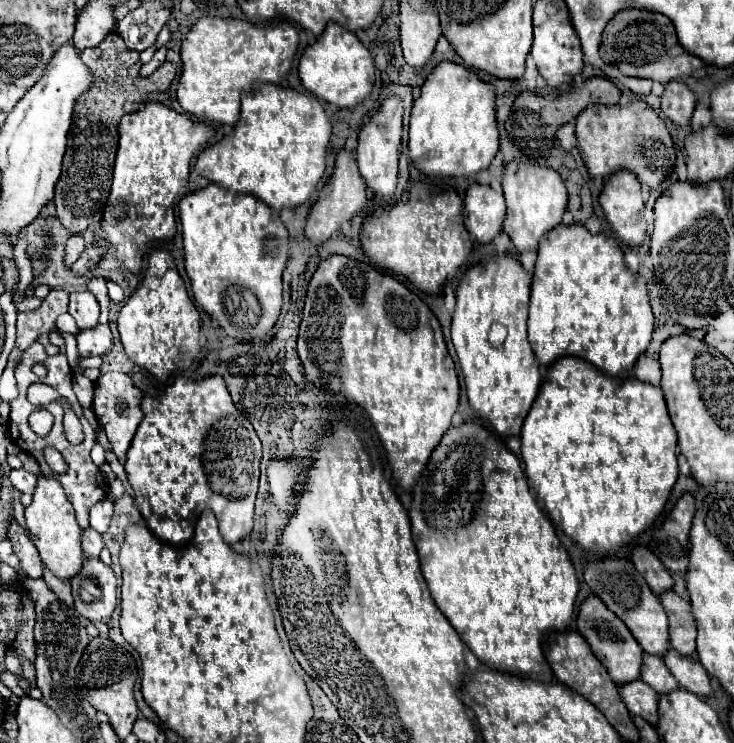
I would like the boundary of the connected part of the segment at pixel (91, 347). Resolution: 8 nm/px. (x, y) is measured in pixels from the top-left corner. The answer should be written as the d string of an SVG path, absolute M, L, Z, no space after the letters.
M96 325L92 329L80 331L76 335L76 341L80 357L92 357L92 355L102 357L112 349L112 333L108 325Z

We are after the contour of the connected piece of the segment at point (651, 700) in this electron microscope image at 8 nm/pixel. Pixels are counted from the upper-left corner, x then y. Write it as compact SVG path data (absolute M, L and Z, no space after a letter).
M642 679L618 685L618 693L630 713L646 719L650 725L658 723L658 693Z

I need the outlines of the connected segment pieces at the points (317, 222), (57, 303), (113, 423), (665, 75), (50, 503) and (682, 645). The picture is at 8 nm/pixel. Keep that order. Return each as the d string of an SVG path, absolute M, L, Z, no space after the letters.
M342 149L336 155L336 165L334 165L332 177L328 179L328 183L320 191L318 201L312 205L312 211L306 221L306 237L312 243L324 243L326 239L330 239L330 235L334 231L340 229L340 225L344 221L350 221L356 215L356 211L364 209L364 205L366 205L366 183L358 171L356 157L354 157L354 153Z
M50 289L48 297L42 305L28 313L18 313L16 321L16 347L26 351L42 333L50 333L54 329L56 319L68 311L68 293L64 289Z
M104 373L100 375L100 379L94 383L94 401L92 401L92 409L98 417L100 427L104 429L108 441L114 447L114 453L120 461L126 459L126 451L130 447L130 441L136 433L136 427L142 421L142 409L140 409L140 401L142 401L142 391L132 383L132 377L126 373Z
M622 9L620 13L616 13L604 29L600 55L606 63L616 65L624 75L652 79L660 83L688 77L692 75L692 71L696 79L706 75L706 63L680 47L672 21L662 13L646 9Z
M44 475L38 477L36 489L34 489L34 501L26 507L26 527L44 565L58 579L72 579L80 571L84 563L84 553L80 547L82 529L76 523L72 503L66 499L64 489L56 479L44 477Z
M672 589L660 593L660 603L664 605L664 611L668 615L670 645L688 657L694 657L696 625L694 625L694 617L690 611L690 603L680 599Z

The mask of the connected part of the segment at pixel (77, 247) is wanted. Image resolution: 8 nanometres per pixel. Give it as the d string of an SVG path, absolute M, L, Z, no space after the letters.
M72 235L66 243L66 255L64 255L64 265L70 269L74 265L74 261L82 255L82 251L86 249L84 237L82 235Z

